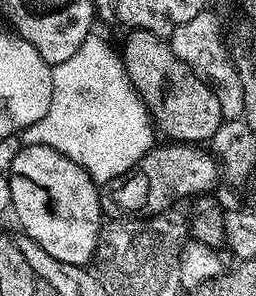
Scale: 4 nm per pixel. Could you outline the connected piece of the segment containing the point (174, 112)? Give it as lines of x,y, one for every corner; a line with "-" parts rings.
132,29
128,34
131,35
124,40
123,50
121,46
121,61
139,99
147,105
147,113
158,133
168,134
170,141
178,143
210,143
224,119
215,93
190,66
177,60
170,41
148,30

